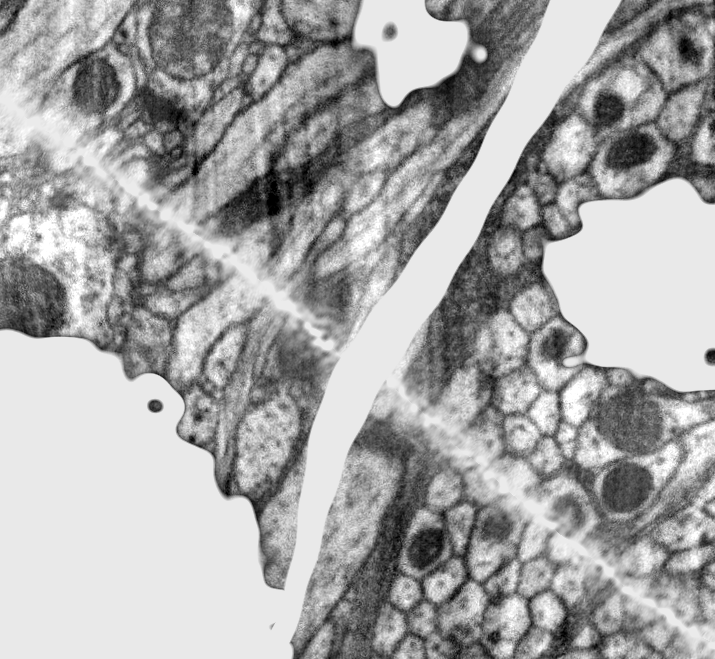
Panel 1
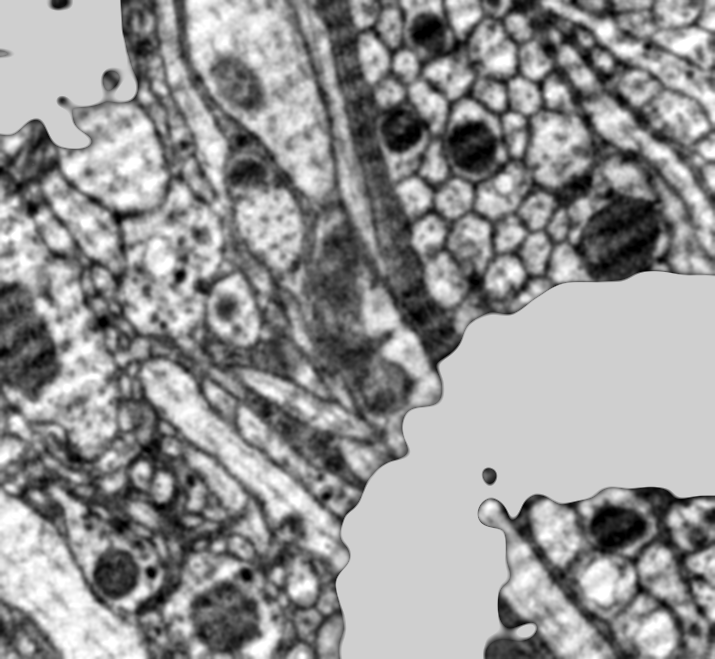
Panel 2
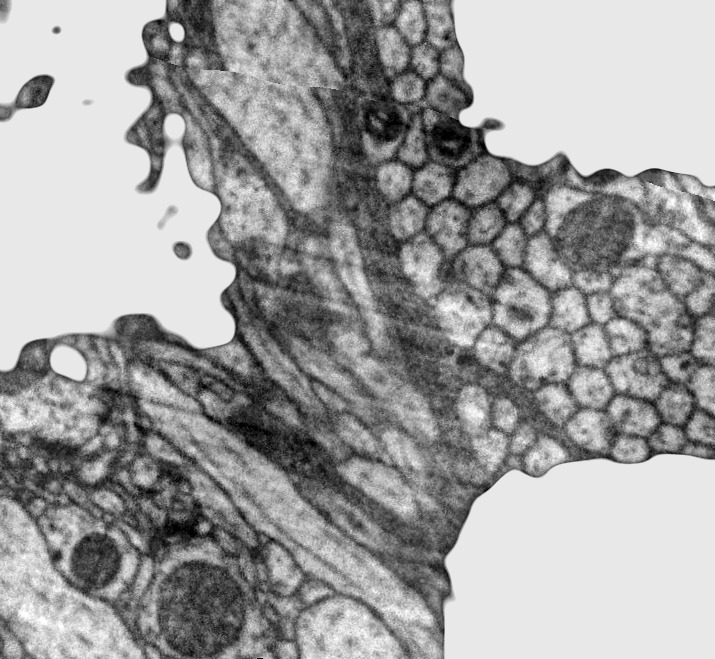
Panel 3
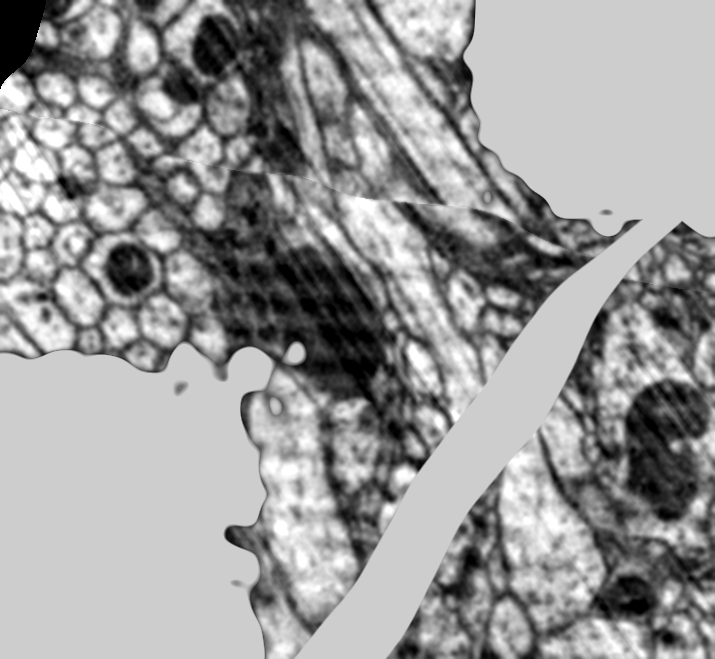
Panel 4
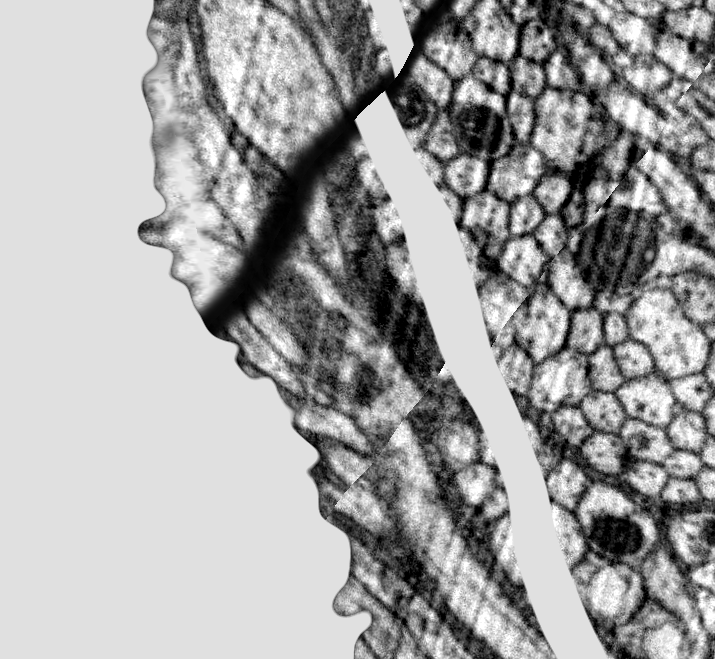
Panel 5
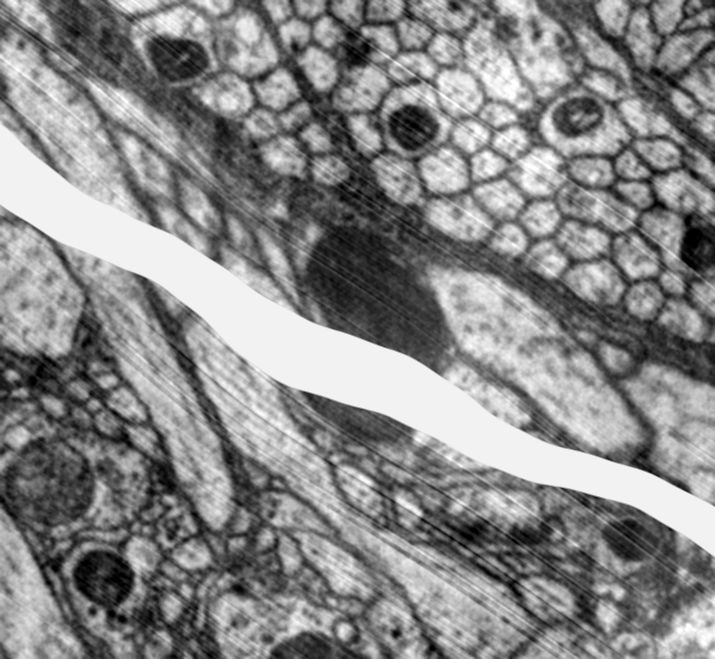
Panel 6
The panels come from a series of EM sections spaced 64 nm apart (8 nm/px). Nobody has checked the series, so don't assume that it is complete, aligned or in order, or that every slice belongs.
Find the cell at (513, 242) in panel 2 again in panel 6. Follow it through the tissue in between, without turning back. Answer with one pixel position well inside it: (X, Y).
(485, 166)

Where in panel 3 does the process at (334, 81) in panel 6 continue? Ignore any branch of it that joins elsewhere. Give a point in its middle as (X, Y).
(556, 403)

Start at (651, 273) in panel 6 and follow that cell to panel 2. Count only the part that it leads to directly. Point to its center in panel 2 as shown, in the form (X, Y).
(431, 107)

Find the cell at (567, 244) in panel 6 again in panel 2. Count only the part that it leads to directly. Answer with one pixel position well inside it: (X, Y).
(433, 170)

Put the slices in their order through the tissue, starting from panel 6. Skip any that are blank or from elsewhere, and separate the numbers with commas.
6, 4, 1, 3, 5, 2

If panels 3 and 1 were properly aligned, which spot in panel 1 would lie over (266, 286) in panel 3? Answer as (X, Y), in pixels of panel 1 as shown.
(278, 364)

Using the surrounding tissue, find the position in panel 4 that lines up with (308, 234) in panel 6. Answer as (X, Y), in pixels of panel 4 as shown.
(275, 228)

